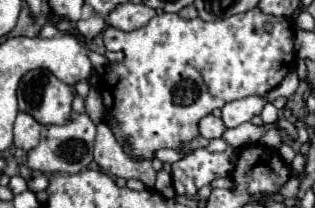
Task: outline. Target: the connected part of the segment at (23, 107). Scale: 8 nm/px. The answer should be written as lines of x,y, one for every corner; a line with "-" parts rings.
31,70
21,78
17,100
19,100
19,110
31,114
41,124
65,124
71,118
73,88
55,78
49,70

